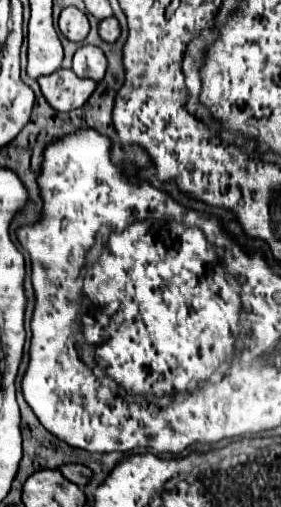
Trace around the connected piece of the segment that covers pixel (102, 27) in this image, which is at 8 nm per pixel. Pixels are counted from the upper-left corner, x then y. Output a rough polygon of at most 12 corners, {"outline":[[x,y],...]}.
{"outline":[[114,16],[100,20],[98,34],[106,42],[116,42],[120,26]]}

